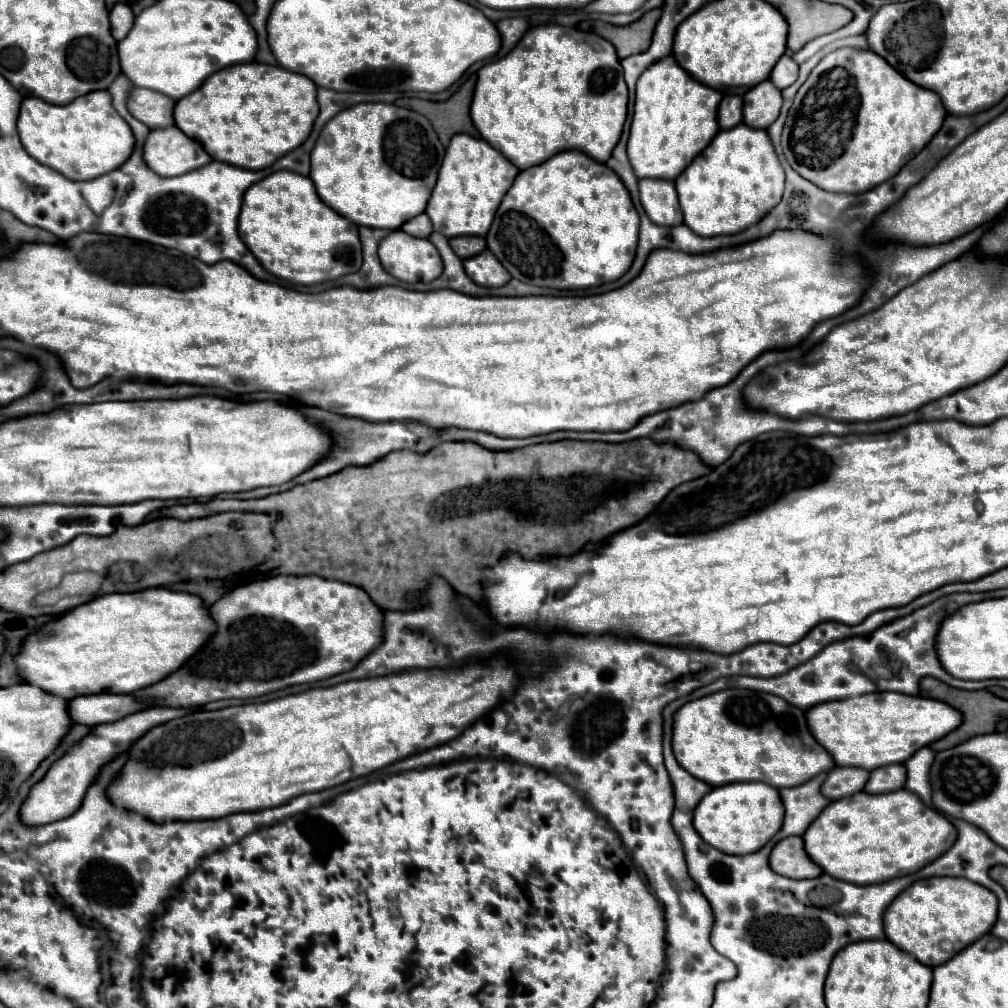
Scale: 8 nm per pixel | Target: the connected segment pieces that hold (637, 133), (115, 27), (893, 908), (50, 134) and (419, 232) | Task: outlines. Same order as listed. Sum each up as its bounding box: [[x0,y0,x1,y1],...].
[[628,57,722,179],[110,3,134,41],[884,877,998,967],[16,91,134,181],[402,213,432,237]]

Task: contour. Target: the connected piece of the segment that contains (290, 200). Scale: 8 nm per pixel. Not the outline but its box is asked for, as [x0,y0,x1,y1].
[238,171,362,285]

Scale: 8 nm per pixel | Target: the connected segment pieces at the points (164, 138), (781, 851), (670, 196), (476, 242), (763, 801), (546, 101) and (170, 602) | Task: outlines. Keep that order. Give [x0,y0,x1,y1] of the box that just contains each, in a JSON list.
[[144,127,210,177],[770,837,822,879],[640,181,682,225],[450,237,486,259],[694,783,782,855],[470,25,628,169],[16,587,214,699]]

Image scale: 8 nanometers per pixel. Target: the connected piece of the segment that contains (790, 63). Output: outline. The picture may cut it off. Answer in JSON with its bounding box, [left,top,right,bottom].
[770,55,798,89]

